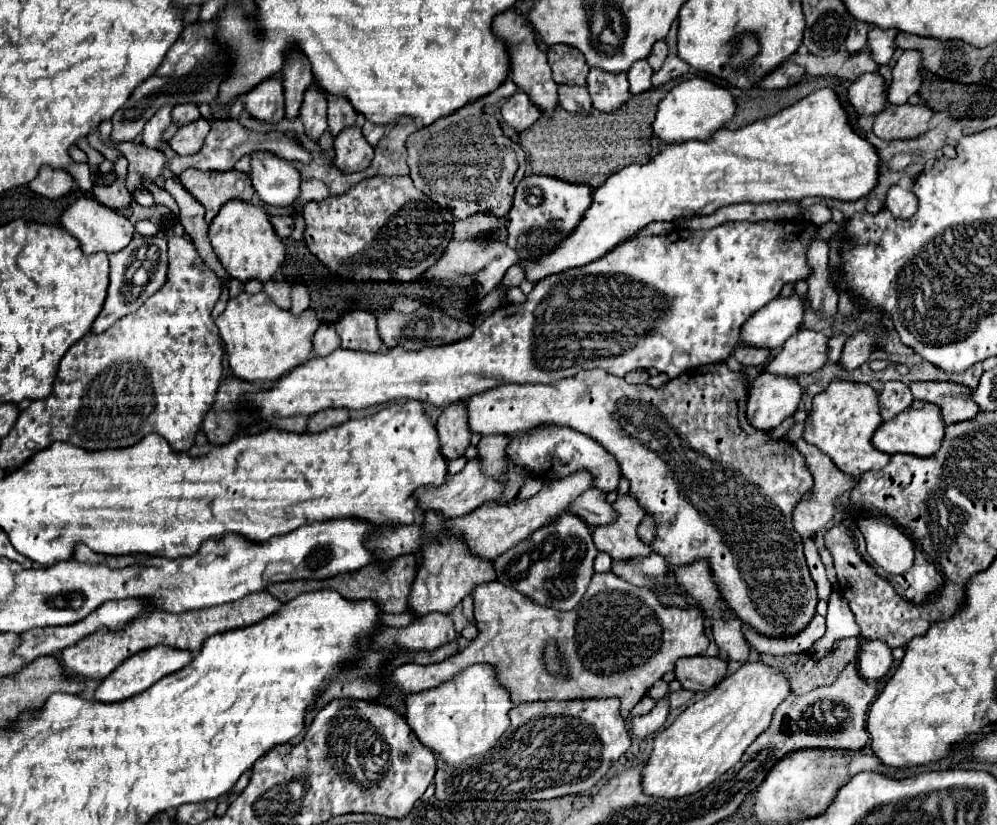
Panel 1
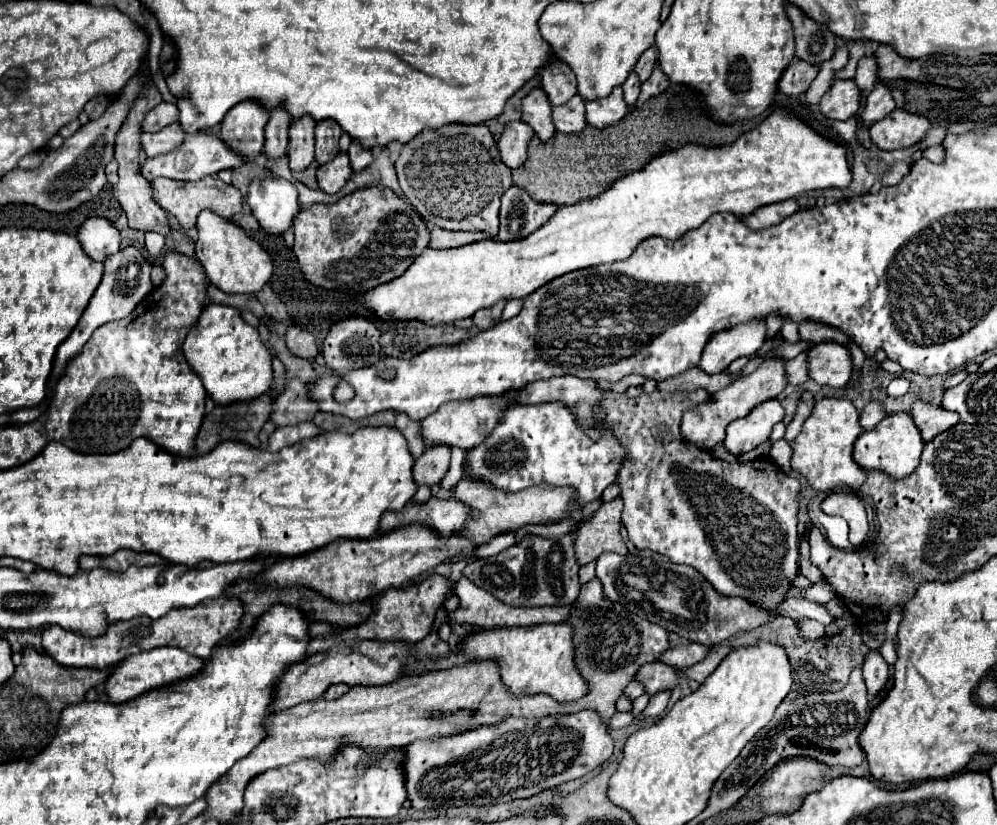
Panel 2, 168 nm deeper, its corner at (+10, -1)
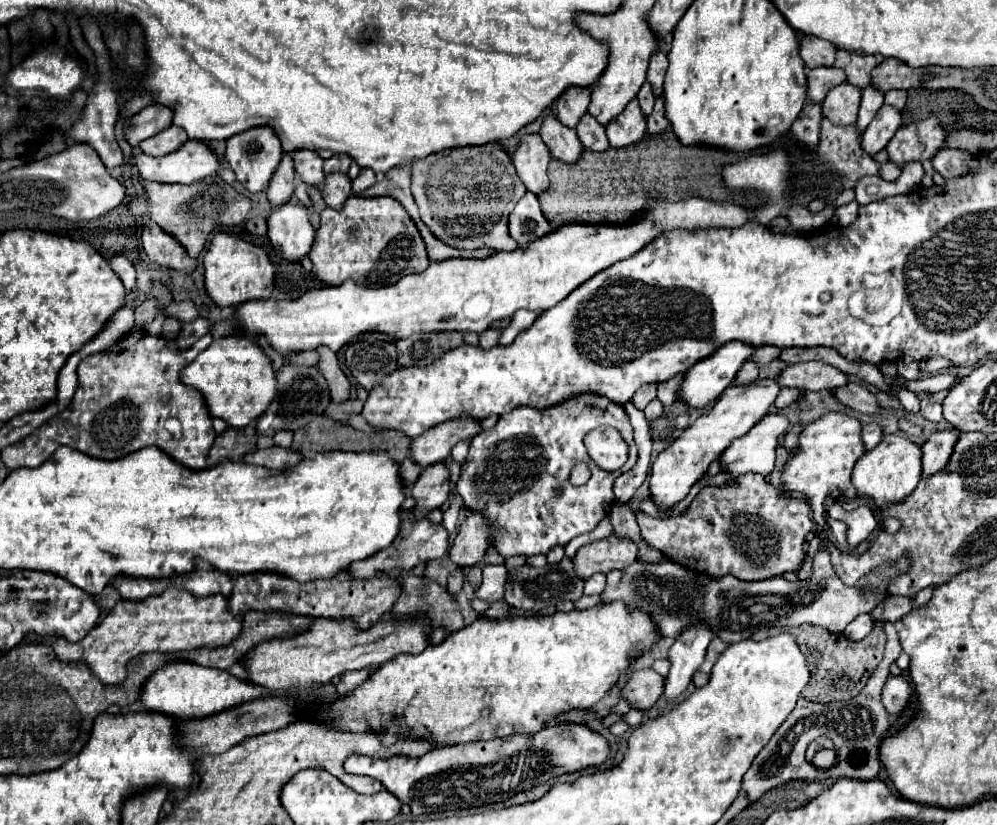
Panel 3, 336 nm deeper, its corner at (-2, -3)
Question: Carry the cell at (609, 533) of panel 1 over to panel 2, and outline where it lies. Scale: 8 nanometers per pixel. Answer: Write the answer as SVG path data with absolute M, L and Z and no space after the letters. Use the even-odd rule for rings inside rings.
M616 497L610 503L602 503L602 507L596 513L592 513L590 519L580 523L574 545L576 559L580 565L598 559L606 551L618 555L628 553L620 537L620 513L622 513L622 499Z

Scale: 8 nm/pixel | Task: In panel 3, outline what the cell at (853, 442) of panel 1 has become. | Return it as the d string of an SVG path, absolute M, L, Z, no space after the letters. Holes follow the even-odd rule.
M826 413L822 419L810 423L800 433L798 447L790 453L784 471L782 471L782 491L788 493L802 493L806 501L812 507L812 517L818 525L824 525L824 519L820 519L820 513L824 511L824 499L830 495L830 491L838 489L846 499L854 499L854 485L850 481L854 463L864 455L862 441L860 441L860 429L862 425L844 415L844 413Z

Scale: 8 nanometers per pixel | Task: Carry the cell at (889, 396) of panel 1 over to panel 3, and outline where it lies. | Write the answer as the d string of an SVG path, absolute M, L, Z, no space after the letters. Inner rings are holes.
M868 423L862 427L862 443L866 451L872 451L882 441L882 427L878 423Z

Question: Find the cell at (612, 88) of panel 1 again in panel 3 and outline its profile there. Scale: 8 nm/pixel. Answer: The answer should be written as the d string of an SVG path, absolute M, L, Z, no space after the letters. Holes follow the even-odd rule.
M636 99L630 101L630 105L620 113L620 117L606 127L606 135L610 139L610 145L616 149L630 147L646 135L646 117L642 115Z

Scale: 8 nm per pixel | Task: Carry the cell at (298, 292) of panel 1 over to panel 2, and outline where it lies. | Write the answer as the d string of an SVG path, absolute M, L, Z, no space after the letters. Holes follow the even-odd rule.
M292 325L286 329L286 343L294 355L304 357L308 361L314 361L314 357L318 353L314 335L310 331L296 331Z

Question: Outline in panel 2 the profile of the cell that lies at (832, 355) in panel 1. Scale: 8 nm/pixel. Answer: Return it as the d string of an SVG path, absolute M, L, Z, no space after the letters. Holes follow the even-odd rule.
M804 351L798 357L786 361L786 373L790 373L790 385L802 385L810 379L808 377L808 365L810 365L808 351Z

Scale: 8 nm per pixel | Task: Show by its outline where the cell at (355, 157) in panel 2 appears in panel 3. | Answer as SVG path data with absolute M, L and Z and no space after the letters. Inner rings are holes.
M362 169L360 175L352 181L352 193L362 193L364 189L368 189L374 183L376 183L376 175L370 173L370 169Z

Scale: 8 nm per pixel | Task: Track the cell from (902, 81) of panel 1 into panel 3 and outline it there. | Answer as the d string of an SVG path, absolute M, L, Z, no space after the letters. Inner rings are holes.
M884 105L876 117L872 119L872 123L866 127L864 135L862 135L862 149L868 155L876 155L878 151L882 151L888 141L894 137L896 129L900 127L902 119L900 119L900 111L896 107Z

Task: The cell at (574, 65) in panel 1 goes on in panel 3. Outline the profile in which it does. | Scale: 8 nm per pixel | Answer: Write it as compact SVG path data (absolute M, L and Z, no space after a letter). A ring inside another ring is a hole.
M570 87L566 93L562 93L562 97L556 101L554 107L554 115L558 121L562 121L562 125L566 127L576 127L580 117L586 113L590 103L590 91L586 87Z

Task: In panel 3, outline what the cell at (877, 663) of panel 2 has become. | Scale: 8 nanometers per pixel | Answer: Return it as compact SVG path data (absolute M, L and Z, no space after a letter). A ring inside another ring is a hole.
M890 677L882 691L882 703L890 715L900 717L910 701L910 695L912 695L912 689L904 677Z

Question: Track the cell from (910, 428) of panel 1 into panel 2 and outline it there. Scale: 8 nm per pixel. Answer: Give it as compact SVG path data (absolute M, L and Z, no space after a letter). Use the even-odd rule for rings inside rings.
M900 411L900 413L888 415L874 429L864 431L860 435L854 447L854 459L858 461L858 465L864 465L866 471L878 469L878 471L886 471L888 475L900 479L900 477L910 475L918 467L922 449L924 449L924 439L914 423L914 417L910 413Z

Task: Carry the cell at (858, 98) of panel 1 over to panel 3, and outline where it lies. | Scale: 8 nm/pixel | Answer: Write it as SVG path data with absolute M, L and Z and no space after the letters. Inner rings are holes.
M844 83L834 87L822 101L822 115L834 125L852 125L858 117L860 89Z

